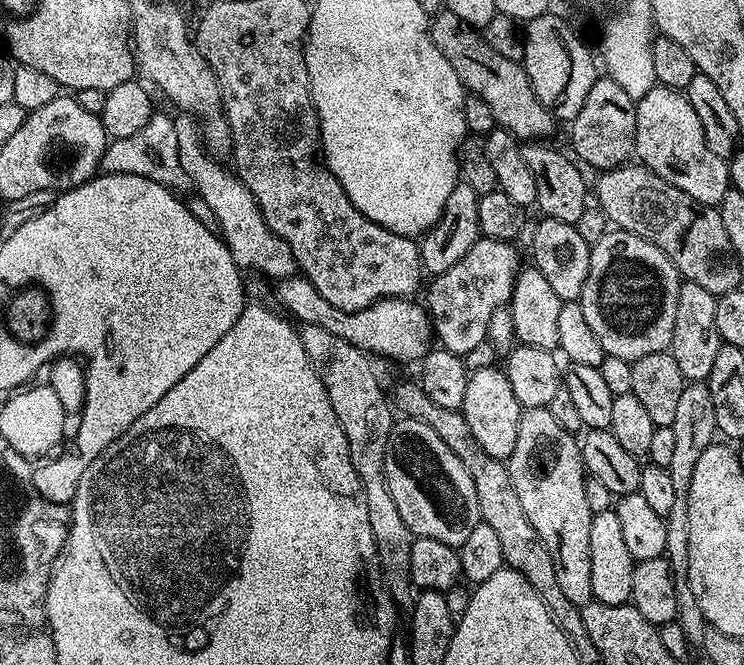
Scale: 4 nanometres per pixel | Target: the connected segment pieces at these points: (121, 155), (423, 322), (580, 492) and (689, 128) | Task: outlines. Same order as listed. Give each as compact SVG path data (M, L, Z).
M160 110L153 111L150 122L146 122L146 126L142 126L142 130L138 130L137 133L117 140L109 139L100 167L105 173L113 176L118 174L141 176L158 182L169 190L192 188L191 180L186 176L185 170L182 170L178 158L177 131L174 130L173 117Z
M302 274L279 279L274 286L274 296L299 323L320 326L351 345L358 346L371 355L378 354L400 362L418 362L431 349L434 338L431 318L423 305L414 306L411 301L396 297L380 300L366 310L346 312L330 305L326 298Z
M548 408L521 411L518 442L514 442L514 454L508 456L506 463L522 511L530 518L530 526L534 526L538 538L542 538L546 550L550 550L562 594L566 594L574 606L585 608L593 601L590 522L594 514L586 502L586 473L577 437L562 430Z
M655 87L640 100L636 101L636 150L639 163L643 164L658 178L670 182L678 190L690 194L703 204L719 206L723 195L728 192L728 166L725 160L718 158L706 146L706 134L702 134L702 122L698 122L698 114L694 114L694 106L690 106L687 95L674 88Z

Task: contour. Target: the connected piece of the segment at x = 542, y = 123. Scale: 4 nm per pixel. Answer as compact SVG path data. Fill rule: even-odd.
M441 10L435 13L430 20L430 31L434 46L438 46L446 62L454 66L465 89L471 95L480 96L482 102L490 106L499 127L505 128L521 142L540 140L551 134L554 117L546 106L542 106L542 102L538 102L538 94L534 94L534 86L530 86L523 63L498 54L484 38L449 12Z

